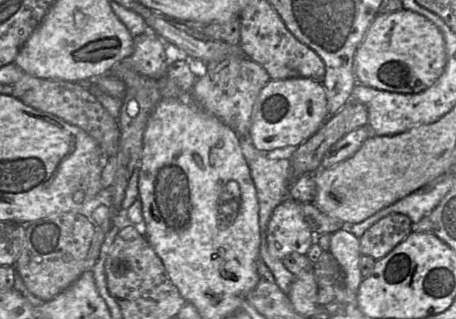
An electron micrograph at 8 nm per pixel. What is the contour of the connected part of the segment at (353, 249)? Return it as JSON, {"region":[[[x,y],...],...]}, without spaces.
{"region":[[[339,229],[331,234],[329,252],[344,272],[346,287],[357,293],[363,280],[360,271],[360,239],[348,229]]]}

